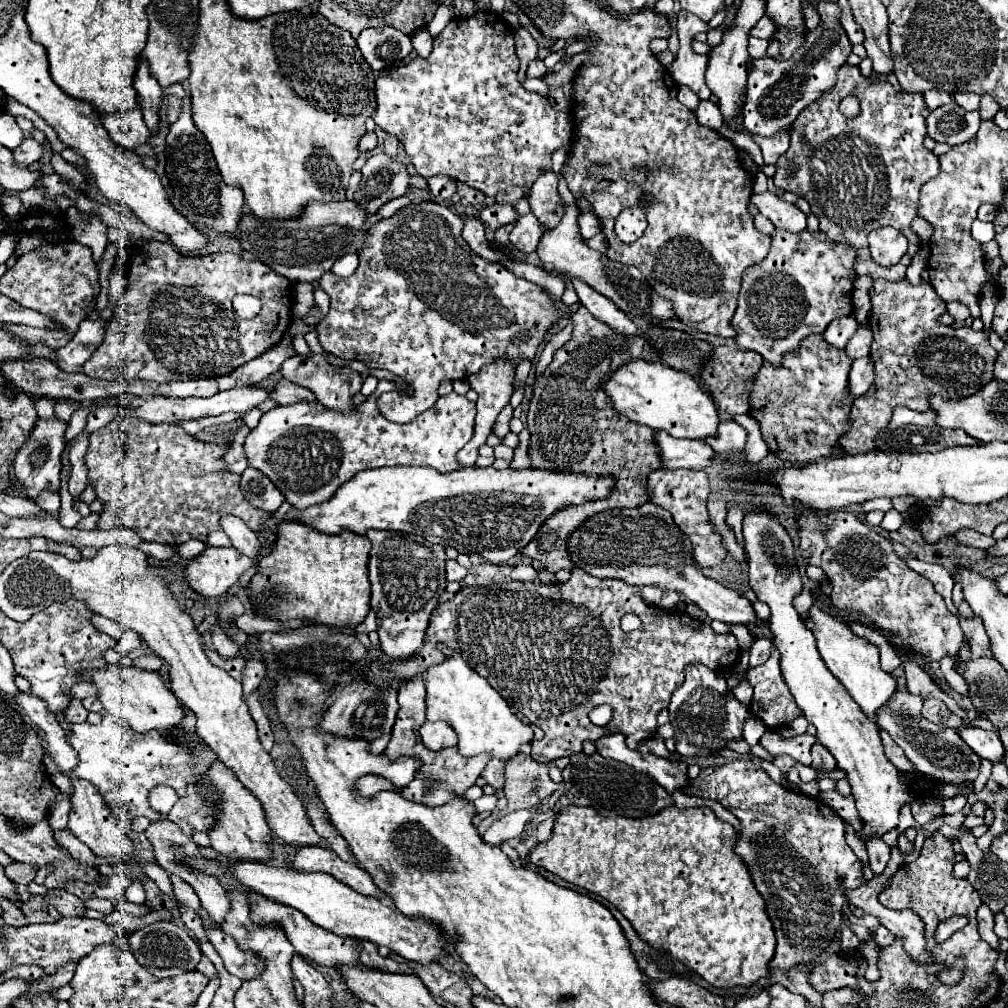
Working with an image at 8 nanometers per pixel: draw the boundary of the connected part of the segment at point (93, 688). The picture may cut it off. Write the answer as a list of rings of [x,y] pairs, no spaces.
[[[78,682],[78,684],[74,686],[72,694],[74,694],[74,698],[78,698],[78,700],[84,700],[86,696],[98,694],[98,686],[96,686],[96,684],[92,684],[92,682]]]

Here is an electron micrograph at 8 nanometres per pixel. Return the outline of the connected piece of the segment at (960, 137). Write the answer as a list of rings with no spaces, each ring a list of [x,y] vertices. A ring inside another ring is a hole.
[[[950,102],[946,106],[936,108],[928,116],[928,136],[936,142],[946,142],[950,146],[958,146],[976,136],[980,128],[978,110],[966,112],[958,108],[958,104]]]

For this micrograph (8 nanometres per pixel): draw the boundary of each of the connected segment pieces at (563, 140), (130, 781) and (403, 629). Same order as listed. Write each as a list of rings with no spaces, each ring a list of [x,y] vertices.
[[[476,12],[474,16],[470,18],[454,18],[436,38],[434,38],[434,50],[428,58],[420,58],[416,56],[414,60],[406,62],[406,64],[400,64],[400,66],[390,66],[386,70],[382,70],[382,76],[376,78],[376,102],[378,102],[378,108],[374,112],[374,122],[394,134],[406,148],[412,164],[416,166],[416,172],[424,178],[430,178],[430,176],[436,176],[436,174],[442,174],[442,176],[450,176],[454,180],[460,180],[460,182],[466,182],[468,186],[484,192],[486,196],[496,196],[496,192],[516,184],[516,186],[522,186],[528,194],[530,186],[534,184],[534,180],[552,168],[552,154],[558,150],[558,148],[564,148],[572,142],[572,130],[574,130],[574,124],[572,124],[572,118],[568,112],[558,112],[554,110],[554,106],[550,104],[550,100],[546,96],[540,96],[536,92],[528,92],[520,82],[518,82],[518,56],[516,56],[516,50],[514,50],[514,34],[512,30],[504,24],[504,20],[494,14],[494,12]]]
[[[186,710],[186,732],[190,732],[190,736],[186,738],[192,742],[192,748],[180,744],[178,740],[163,737],[160,732],[138,734],[130,728],[130,724],[112,714],[106,714],[98,726],[88,722],[72,724],[72,734],[68,736],[68,740],[80,758],[78,768],[74,768],[74,776],[90,780],[98,788],[114,816],[146,816],[150,820],[154,820],[154,810],[148,802],[150,790],[158,784],[170,786],[176,790],[178,802],[166,814],[166,818],[174,820],[188,834],[196,830],[206,832],[214,824],[214,812],[212,808],[206,808],[202,804],[202,800],[210,798],[210,794],[198,792],[196,780],[200,778],[200,774],[206,772],[217,756],[200,740],[194,724],[194,714]]]
[[[368,530],[366,538],[372,542],[368,562],[372,584],[370,606],[378,616],[380,648],[390,660],[410,658],[422,648],[428,618],[440,604],[446,588],[444,546],[430,544],[422,536],[384,530]]]

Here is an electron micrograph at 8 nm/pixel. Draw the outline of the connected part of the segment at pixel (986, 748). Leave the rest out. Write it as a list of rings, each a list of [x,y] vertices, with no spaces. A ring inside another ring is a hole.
[[[962,728],[960,730],[960,738],[984,760],[992,760],[998,762],[1004,756],[1004,748],[1002,748],[1002,740],[996,732],[988,732],[988,730],[980,730],[980,728]]]

